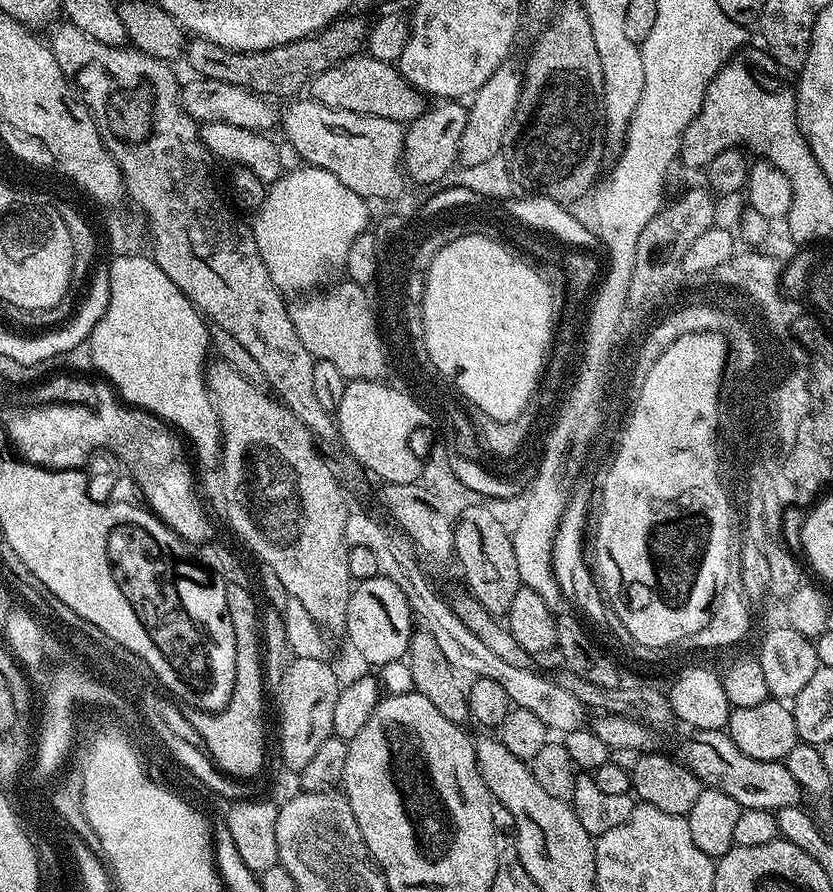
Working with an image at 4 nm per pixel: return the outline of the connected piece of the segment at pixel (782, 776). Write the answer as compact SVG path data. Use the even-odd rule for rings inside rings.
M727 731L691 733L692 737L681 746L678 759L681 764L700 779L701 785L720 788L722 794L730 794L741 809L757 808L767 812L775 812L777 808L800 804L802 793L794 782L794 774L786 770L783 762L778 760L759 760L750 758L750 754L742 754L738 746L728 737Z

